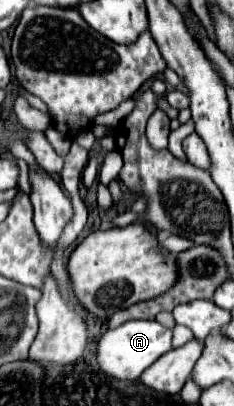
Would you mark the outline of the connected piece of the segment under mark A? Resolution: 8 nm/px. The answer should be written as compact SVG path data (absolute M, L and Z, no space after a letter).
M129 320L119 328L107 330L97 342L99 368L117 380L137 380L145 368L149 368L159 356L171 350L171 330L157 320Z

